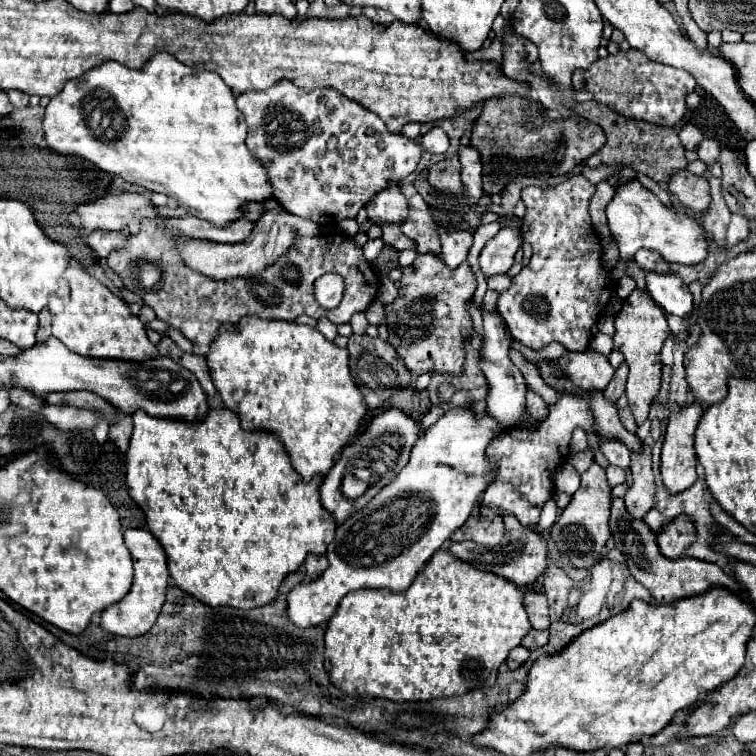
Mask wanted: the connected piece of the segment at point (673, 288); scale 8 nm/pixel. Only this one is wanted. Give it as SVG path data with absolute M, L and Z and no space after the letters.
M647 275L647 291L667 315L687 317L693 311L693 295L687 285L675 275Z

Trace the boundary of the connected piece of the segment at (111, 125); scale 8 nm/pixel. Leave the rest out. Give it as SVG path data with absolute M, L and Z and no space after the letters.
M167 53L155 55L139 71L107 61L87 71L87 75L67 81L45 109L43 131L53 151L87 159L101 171L121 175L127 183L165 193L191 215L219 227L241 217L239 207L243 201L267 201L273 197L265 169L255 163L245 147L247 125L235 107L233 91L217 73L195 71Z

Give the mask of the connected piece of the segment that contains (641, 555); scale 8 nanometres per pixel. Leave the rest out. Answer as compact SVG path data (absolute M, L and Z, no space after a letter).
M613 497L611 503L611 519L609 519L611 535L617 543L617 549L625 555L625 563L629 567L629 573L651 591L651 595L657 599L657 603L671 603L675 599L699 595L701 591L707 591L709 587L723 585L723 587L735 587L739 585L721 571L719 565L715 563L705 563L693 557L679 557L679 559L667 559L657 545L657 535L651 531L651 527L643 519L631 519L627 515L625 503L621 497Z

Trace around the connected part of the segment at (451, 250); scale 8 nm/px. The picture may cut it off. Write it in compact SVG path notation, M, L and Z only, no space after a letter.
M443 223L443 225L439 225L439 237L441 237L441 245L443 245L441 255L447 263L447 267L451 267L451 269L459 267L459 263L463 263L467 259L469 247L473 243L473 233L463 227L447 227L447 223Z

